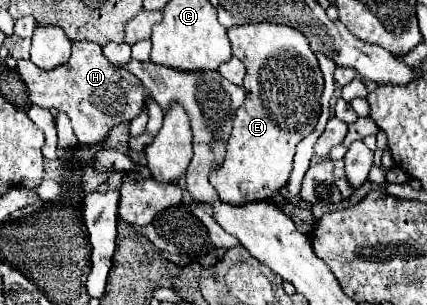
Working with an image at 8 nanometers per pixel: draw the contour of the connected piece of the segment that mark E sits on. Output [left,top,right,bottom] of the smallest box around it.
[210,24,322,204]

